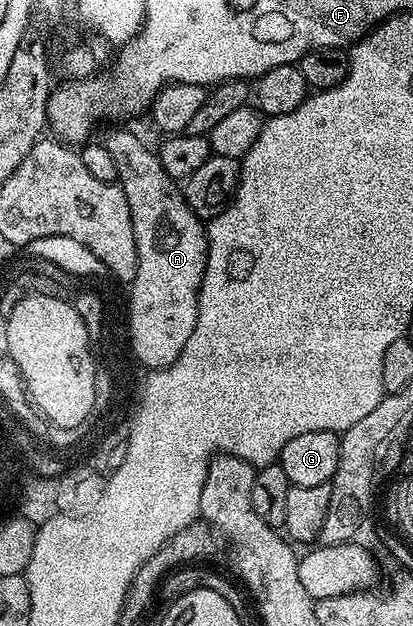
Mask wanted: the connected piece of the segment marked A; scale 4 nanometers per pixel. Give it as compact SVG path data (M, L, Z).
M109 129L99 137L99 143L107 147L111 159L115 159L116 184L120 185L123 195L127 195L127 207L131 207L131 227L135 231L135 247L139 255L135 279L127 289L133 295L133 346L149 365L165 369L165 361L171 359L176 348L183 344L183 335L190 336L191 331L195 331L199 291L209 254L209 234L201 218L186 203L182 186L169 178L156 152L152 148L149 150L131 130Z

